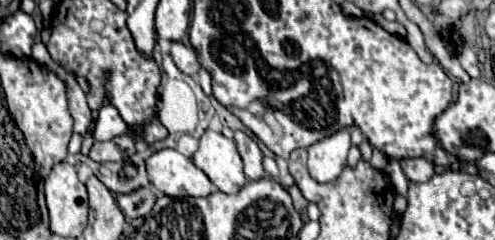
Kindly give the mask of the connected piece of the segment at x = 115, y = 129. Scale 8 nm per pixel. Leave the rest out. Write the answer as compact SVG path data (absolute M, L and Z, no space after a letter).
M105 103L99 109L99 119L95 125L95 139L97 141L109 141L117 135L123 135L125 131L129 131L129 127L125 125L125 121L117 113L117 109L111 107L109 103Z

